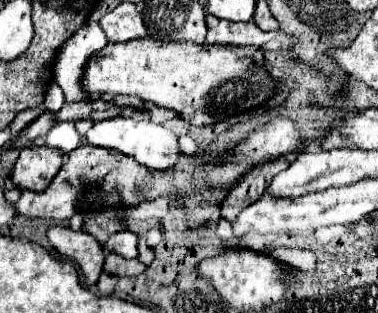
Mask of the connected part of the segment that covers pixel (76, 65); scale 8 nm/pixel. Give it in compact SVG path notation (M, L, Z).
M87 20L87 24L79 28L79 32L75 32L75 36L71 36L71 40L67 40L67 44L61 48L55 60L53 76L63 88L67 102L87 100L89 94L81 88L83 66L105 44L107 44L107 38L99 28L99 24L93 20Z

